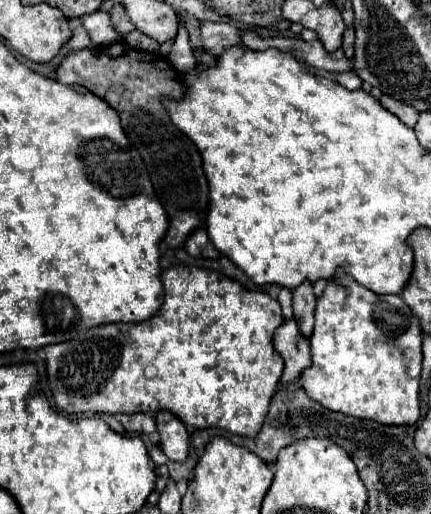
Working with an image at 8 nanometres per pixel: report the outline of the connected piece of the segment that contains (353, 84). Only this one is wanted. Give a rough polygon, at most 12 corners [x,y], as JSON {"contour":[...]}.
{"contour":[[353,71],[341,73],[337,83],[347,89],[359,89],[361,77]]}

